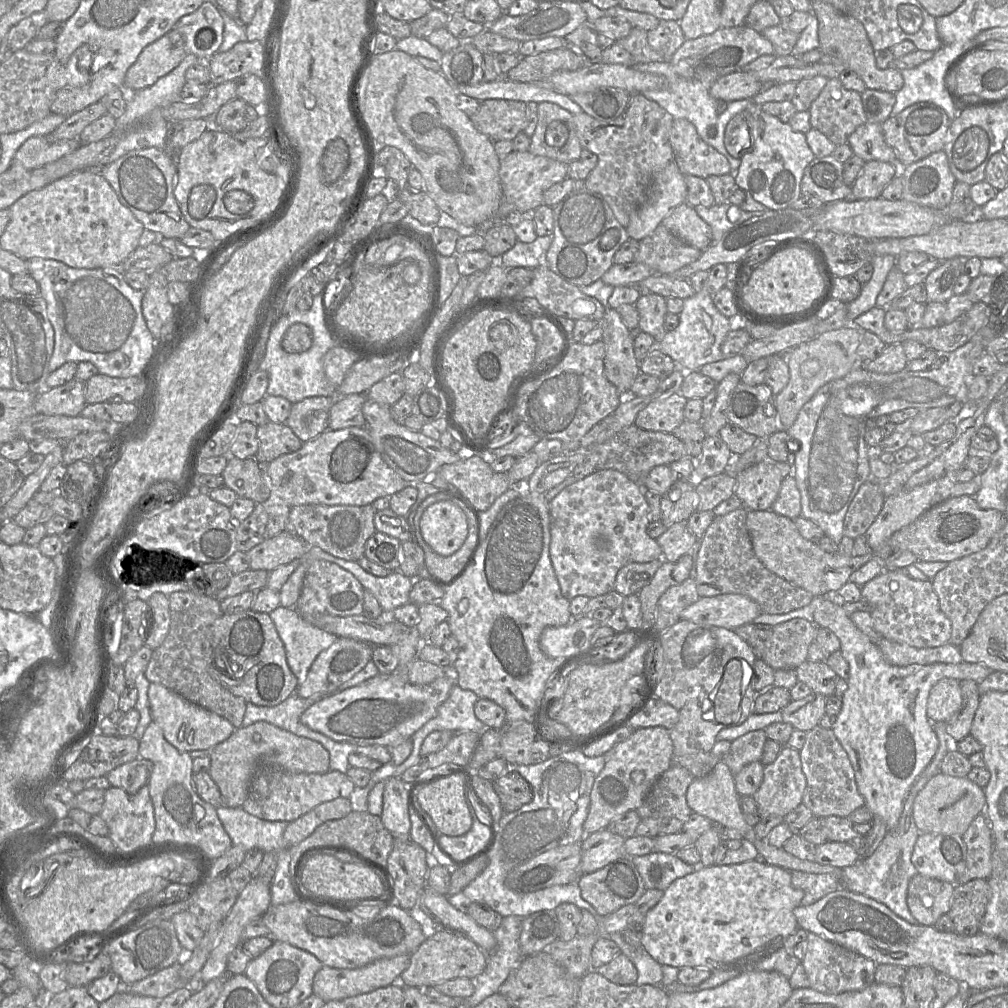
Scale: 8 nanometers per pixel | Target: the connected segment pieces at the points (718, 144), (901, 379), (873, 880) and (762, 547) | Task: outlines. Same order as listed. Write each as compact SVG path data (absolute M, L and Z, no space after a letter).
M669 61L651 62L647 64L636 64L636 68L642 72L658 75L665 79L665 88L660 90L647 90L642 94L649 100L655 101L664 108L674 119L683 118L690 121L696 128L699 136L705 143L712 146L721 153L729 162L731 175L736 176L740 166L740 159L732 157L724 145L724 132L728 122L738 113L745 111L750 99L742 99L732 102L725 102L713 98L710 87L713 83L702 83L697 80L688 80L679 76Z
M977 332L969 342L957 348L956 350L950 353L938 353L938 355L944 356L943 363L939 368L923 371L911 371L905 368L902 371L896 373L882 374L871 372L865 368L865 364L858 363L858 365L844 377L831 381L822 386L817 391L817 393L801 408L795 422L789 429L787 429L787 433L791 437L791 439L798 441L798 451L794 457L793 476L796 480L796 484L801 495L801 517L814 522L823 530L825 536L828 536L836 544L839 545L842 537L844 536L844 518L847 513L848 507L857 494L860 486L871 478L868 459L868 446L866 445L864 440L867 420L875 419L880 415L889 415L892 412L907 408L915 408L917 410L926 410L938 407L947 408L955 402L960 402L962 403L962 405L964 405L968 401L968 386L970 379L974 376L972 374L972 366L974 362L984 353L985 348L983 348L983 338L981 337L981 332Z
M907 795L906 800L904 802L902 814L900 816L896 828L887 831L882 842L871 856L863 859L860 858L853 865L843 868L841 881L839 881L839 884L841 885L841 887L845 887L850 891L860 893L880 903L883 903L896 915L906 920L910 924L918 924L916 919L911 914L907 905L907 890L908 890L909 882L911 878L918 873L916 868L912 864L911 857L912 857L914 845L917 841L918 836L920 835L920 831L915 824L912 811L913 811L913 796Z
M772 510L748 511L746 527L754 553L761 563L772 573L808 591L814 597L837 593L849 581L850 575L874 556L872 552L863 556L827 553L817 543L803 538L794 520L776 514Z

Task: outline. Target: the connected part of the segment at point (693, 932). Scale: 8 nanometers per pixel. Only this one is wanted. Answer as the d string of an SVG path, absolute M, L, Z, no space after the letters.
M760 860L746 861L732 865L711 865L698 866L688 875L678 878L664 891L660 901L648 911L645 917L643 928L642 945L645 950L661 965L669 965L677 968L699 967L707 968L711 971L718 970L739 970L740 972L749 971L753 965L761 958L770 955L783 946L783 941L793 934L797 928L797 920L793 910L801 905L804 892L795 888L791 883L791 872L782 867L769 865Z

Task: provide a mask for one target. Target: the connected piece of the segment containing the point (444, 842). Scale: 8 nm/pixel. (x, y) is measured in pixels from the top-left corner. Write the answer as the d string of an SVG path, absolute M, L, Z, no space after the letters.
M469 808L472 817L471 829L462 836L446 836L439 833L441 847L455 859L467 861L491 848L493 836L489 828L478 820L476 813Z

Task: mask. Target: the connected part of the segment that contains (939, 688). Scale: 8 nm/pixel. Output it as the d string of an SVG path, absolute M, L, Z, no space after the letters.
M943 678L930 690L927 700L927 716L932 724L947 723L961 704L960 682L953 678Z

